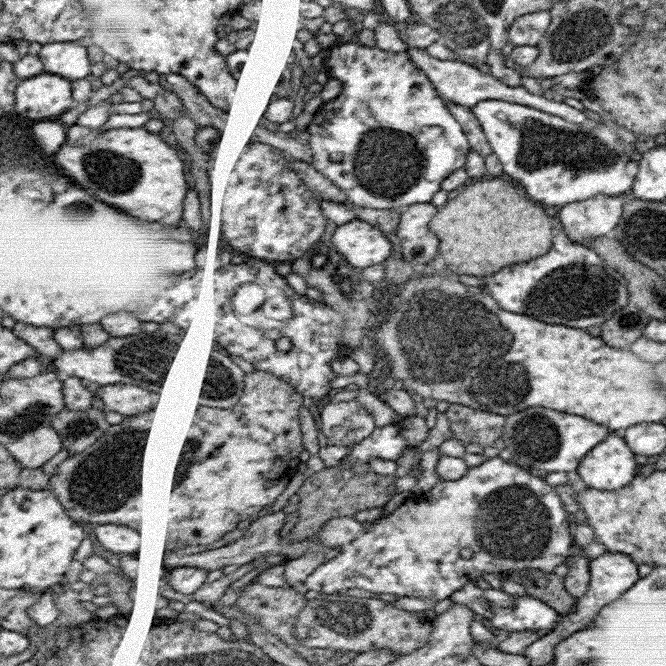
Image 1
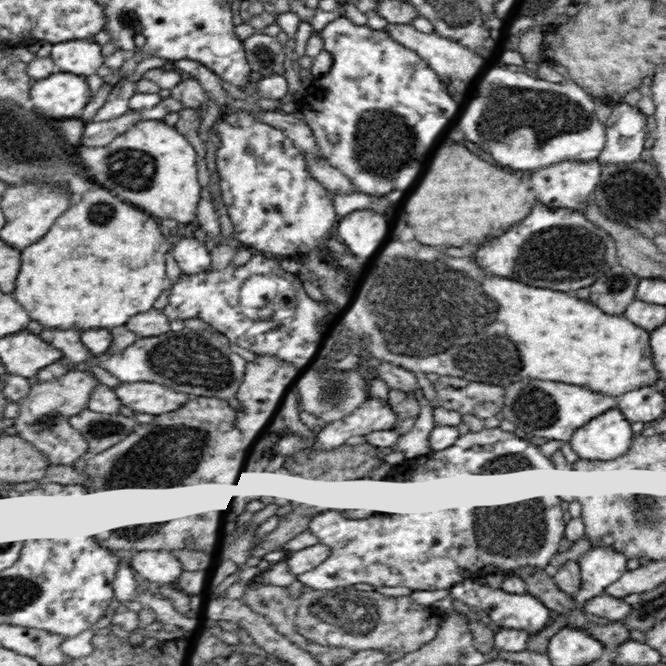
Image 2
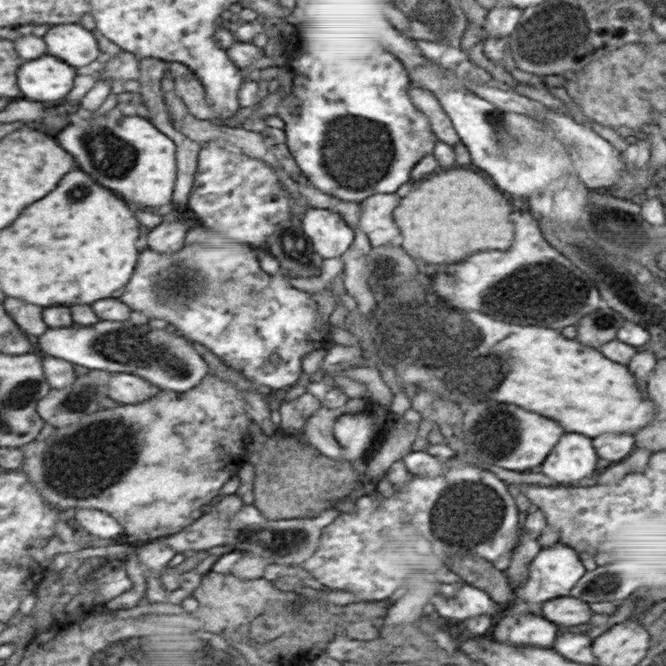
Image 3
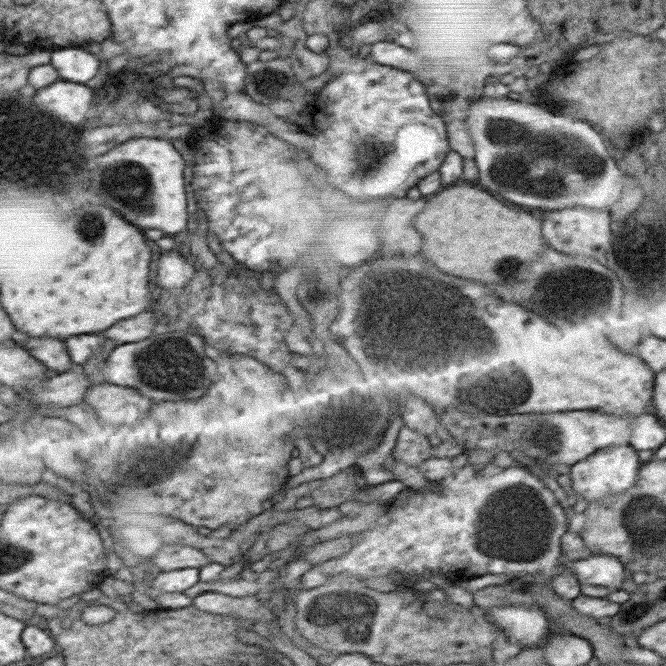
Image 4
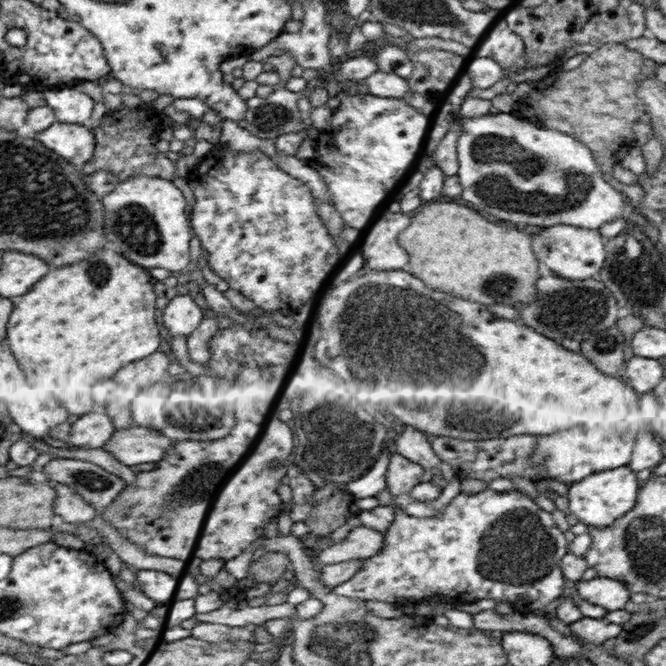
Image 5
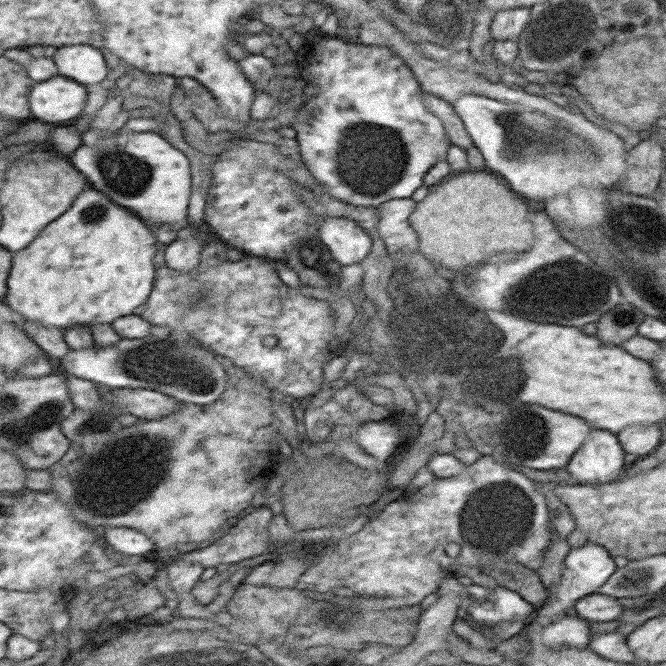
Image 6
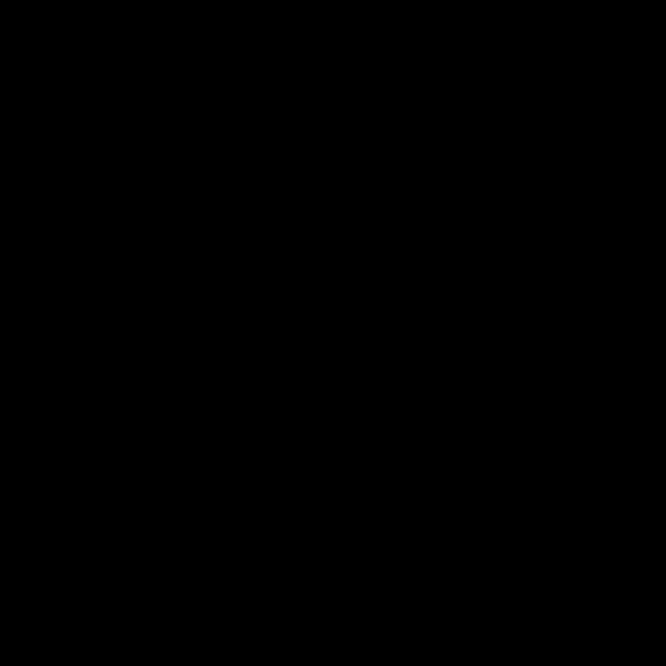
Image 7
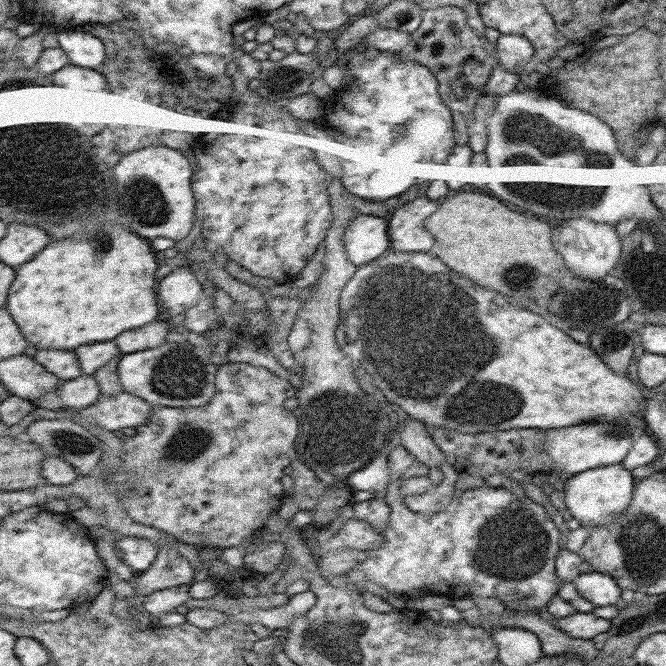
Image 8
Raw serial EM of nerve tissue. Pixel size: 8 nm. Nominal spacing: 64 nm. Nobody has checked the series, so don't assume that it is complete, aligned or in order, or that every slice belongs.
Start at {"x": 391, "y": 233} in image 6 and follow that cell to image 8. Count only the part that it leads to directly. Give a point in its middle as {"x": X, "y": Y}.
{"x": 408, "y": 224}

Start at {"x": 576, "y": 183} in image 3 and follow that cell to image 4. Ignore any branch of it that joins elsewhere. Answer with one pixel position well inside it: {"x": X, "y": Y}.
{"x": 579, "y": 232}

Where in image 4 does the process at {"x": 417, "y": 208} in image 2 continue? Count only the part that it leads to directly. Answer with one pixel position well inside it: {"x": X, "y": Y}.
{"x": 465, "y": 232}

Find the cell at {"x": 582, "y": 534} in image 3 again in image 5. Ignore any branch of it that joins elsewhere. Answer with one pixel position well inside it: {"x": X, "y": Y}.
{"x": 655, "y": 550}

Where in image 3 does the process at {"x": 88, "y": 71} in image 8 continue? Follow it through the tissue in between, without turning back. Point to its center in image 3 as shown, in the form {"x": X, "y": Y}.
{"x": 49, "y": 79}

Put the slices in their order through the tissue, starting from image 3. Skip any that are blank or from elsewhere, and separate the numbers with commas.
3, 6, 1, 2, 4, 5, 8

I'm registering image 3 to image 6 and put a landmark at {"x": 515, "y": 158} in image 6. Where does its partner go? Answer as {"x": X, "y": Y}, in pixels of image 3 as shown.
{"x": 502, "y": 158}

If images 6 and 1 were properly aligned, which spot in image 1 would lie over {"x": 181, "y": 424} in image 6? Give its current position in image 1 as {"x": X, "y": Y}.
{"x": 200, "y": 429}

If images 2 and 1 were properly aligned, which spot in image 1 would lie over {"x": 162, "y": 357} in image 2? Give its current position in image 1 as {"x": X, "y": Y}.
{"x": 135, "y": 358}

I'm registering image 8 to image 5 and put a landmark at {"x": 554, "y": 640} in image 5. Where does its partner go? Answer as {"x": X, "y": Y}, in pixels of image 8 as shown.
{"x": 543, "y": 634}

